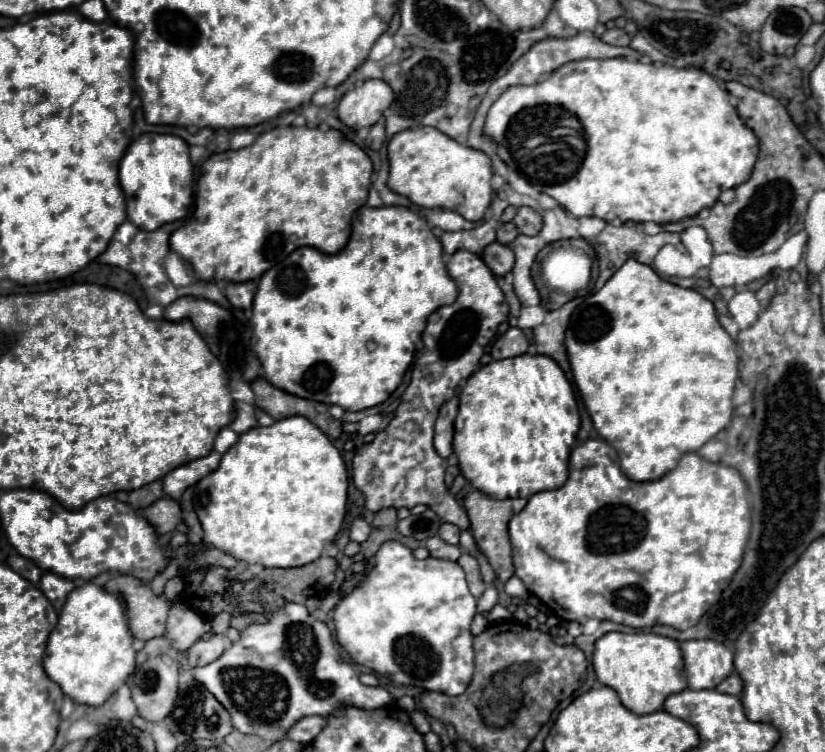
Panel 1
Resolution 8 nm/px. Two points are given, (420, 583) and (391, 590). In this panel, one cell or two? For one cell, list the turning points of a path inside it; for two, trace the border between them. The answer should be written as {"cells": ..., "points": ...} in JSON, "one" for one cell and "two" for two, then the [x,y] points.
{"cells":"one","points":[[398,599]]}

